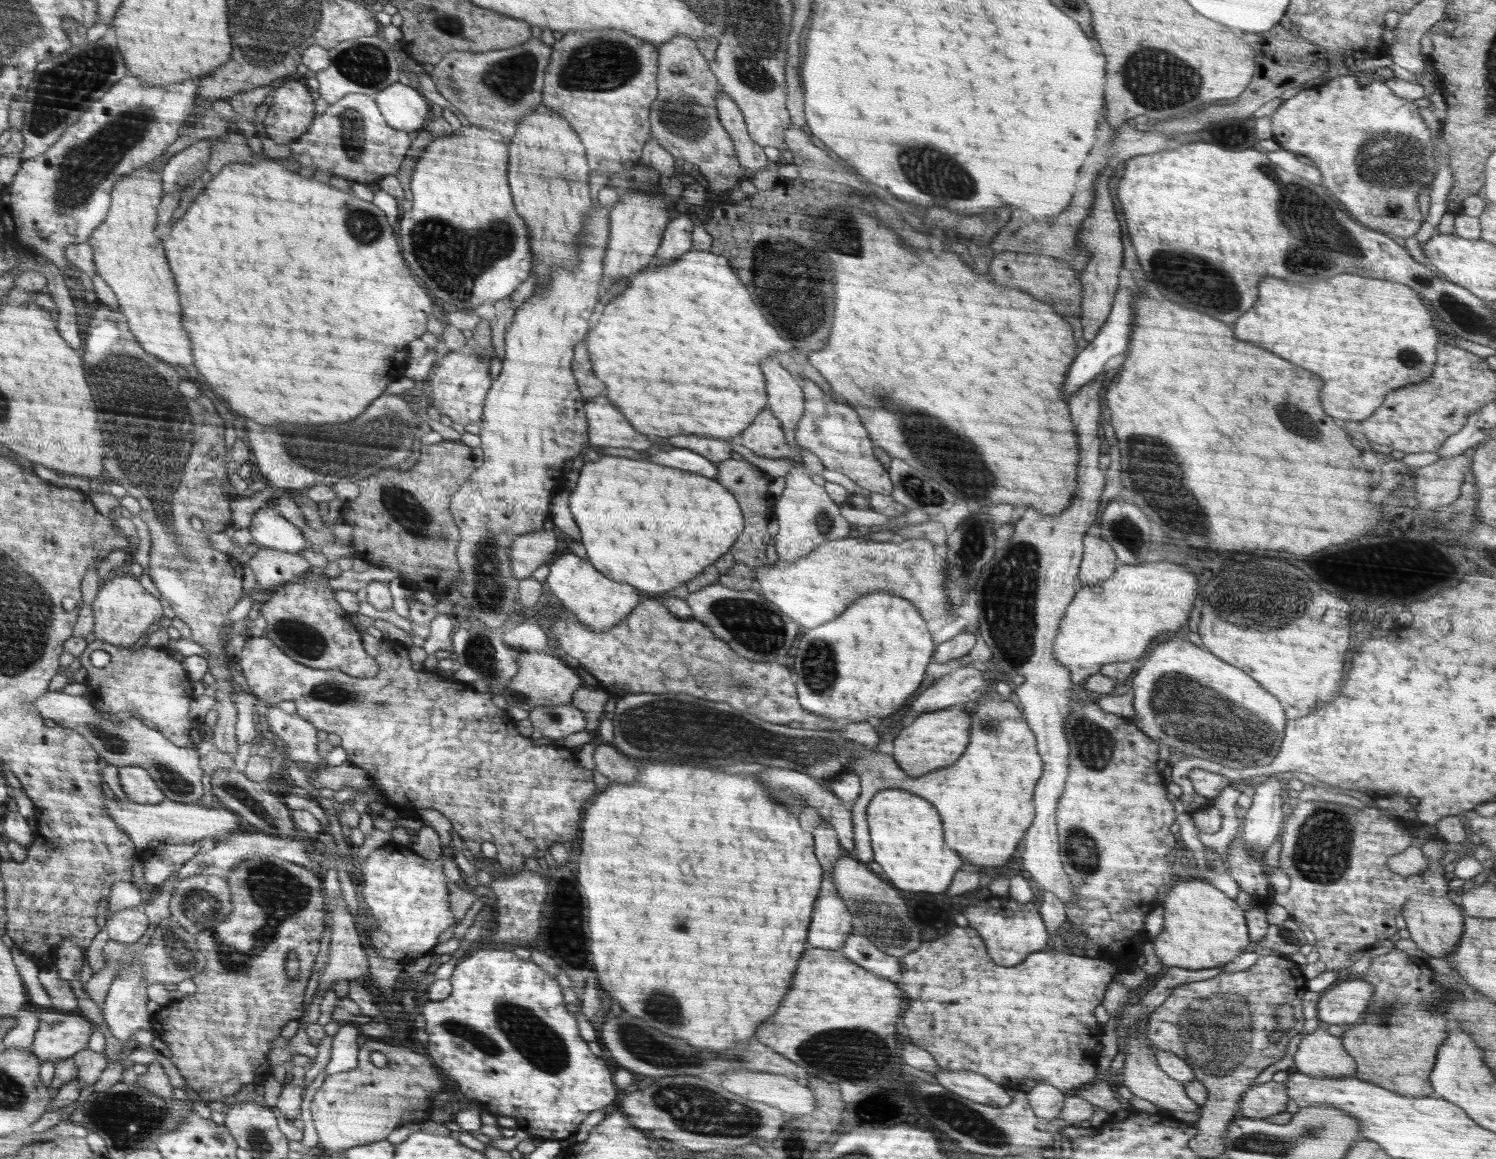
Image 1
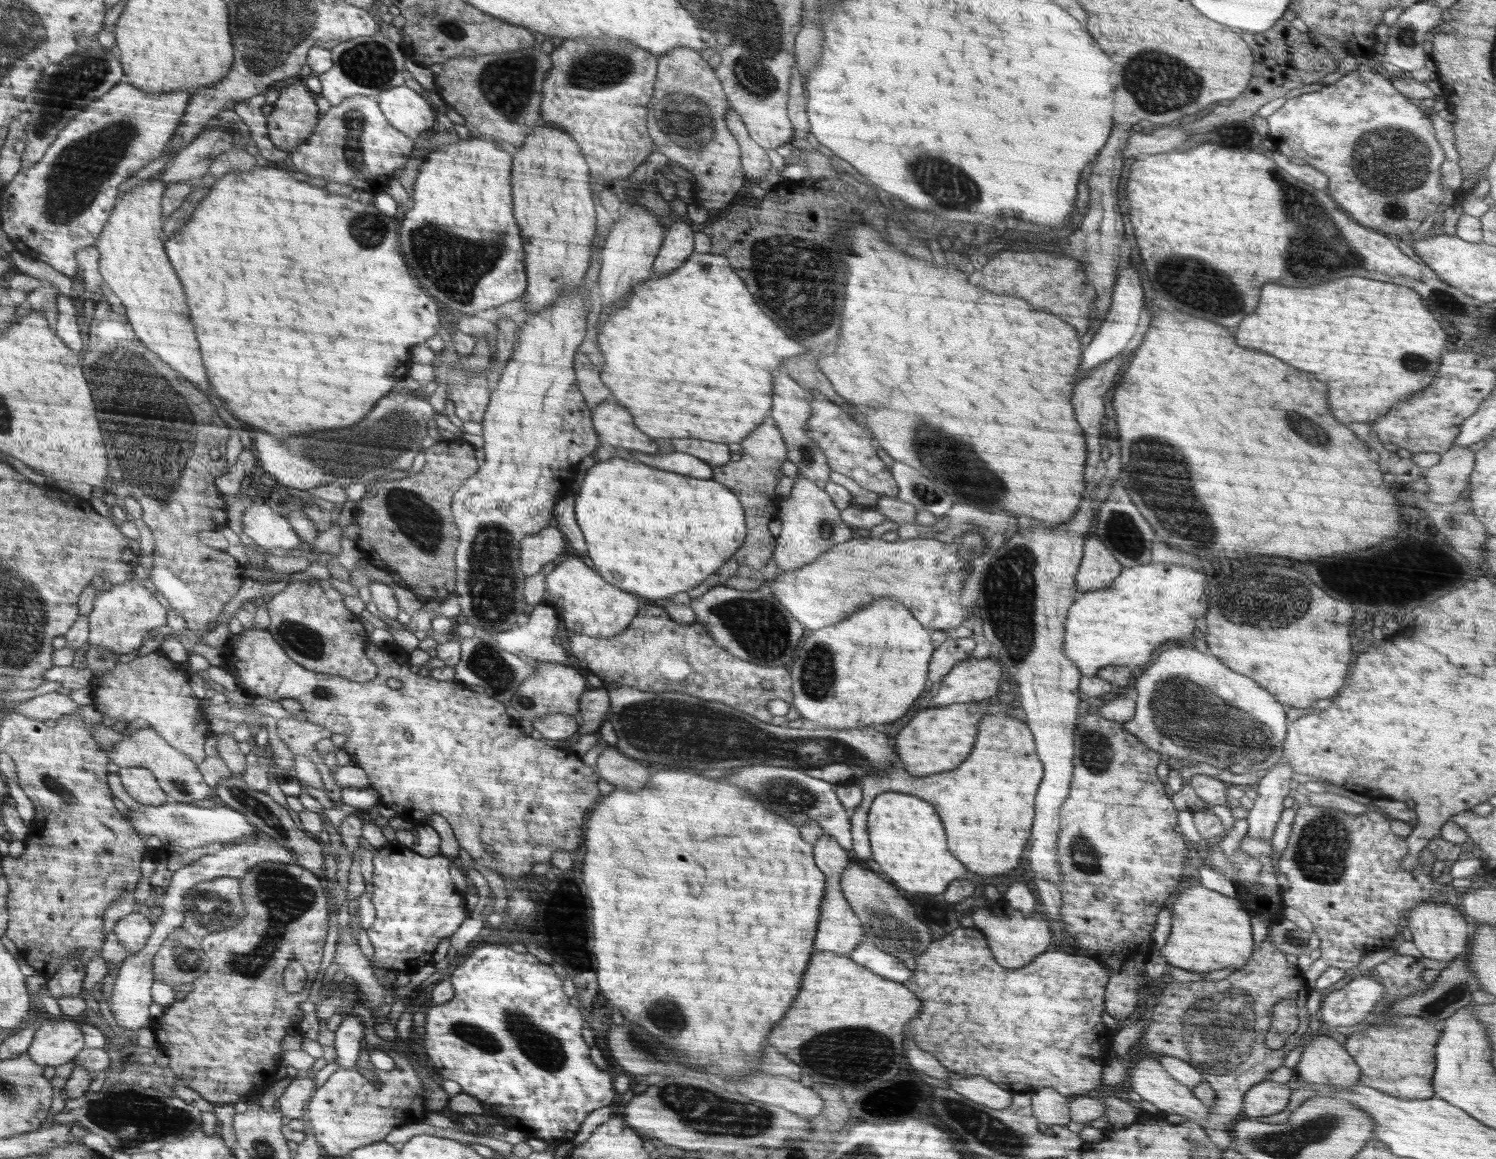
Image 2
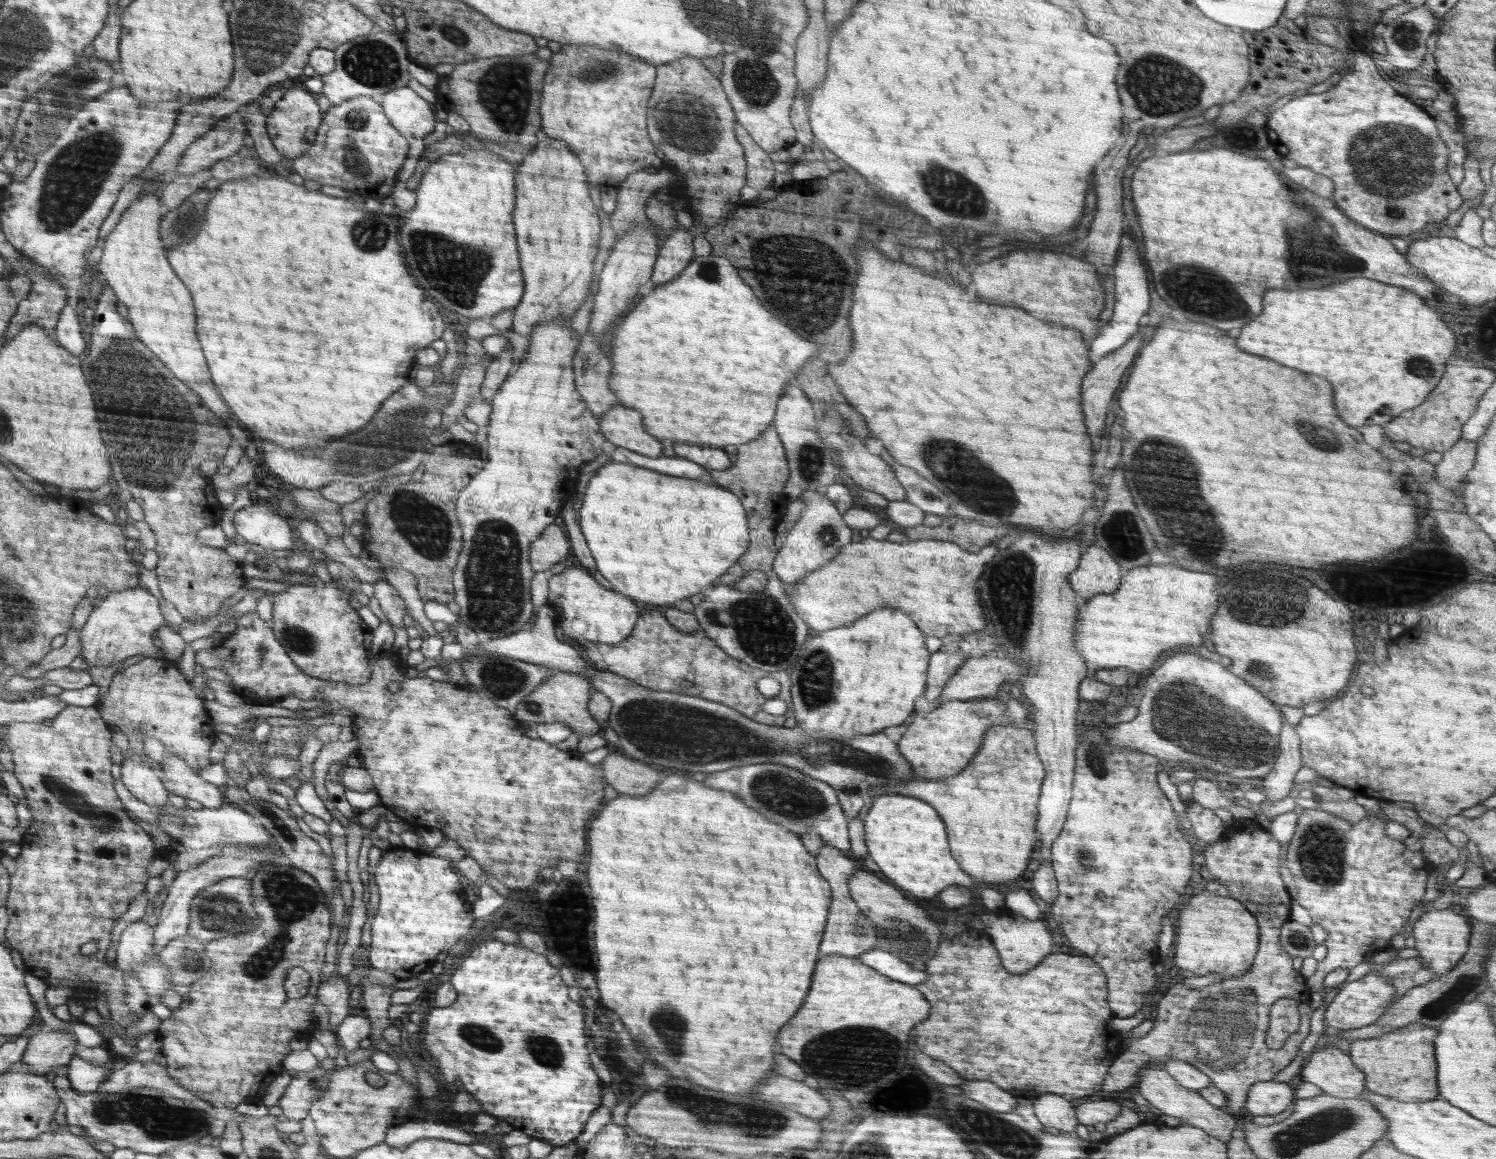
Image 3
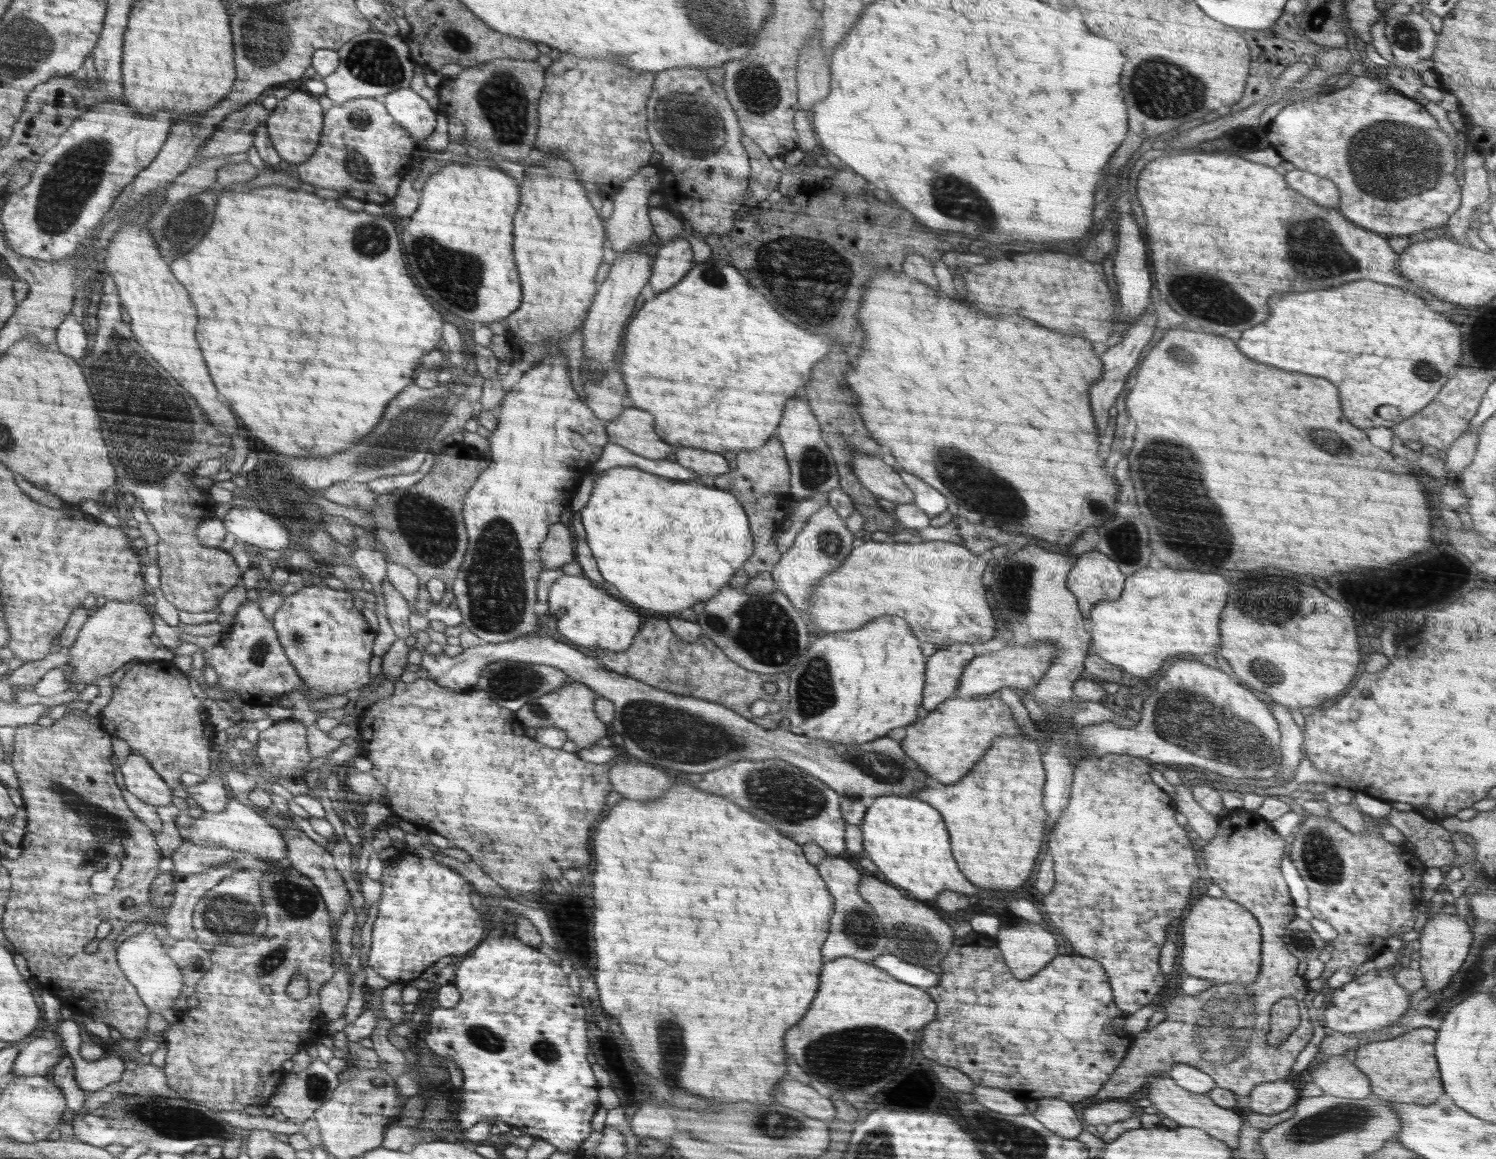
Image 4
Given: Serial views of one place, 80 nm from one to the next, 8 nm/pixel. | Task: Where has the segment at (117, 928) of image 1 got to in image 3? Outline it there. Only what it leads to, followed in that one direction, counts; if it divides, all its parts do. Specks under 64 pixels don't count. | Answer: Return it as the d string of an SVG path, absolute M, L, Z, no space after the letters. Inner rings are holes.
M139 919L122 931L115 958L117 968L121 969L124 974L130 972L137 976L141 987L148 995L148 1004L151 1007L161 1002L163 992L166 992L169 988L175 988L168 965L160 964L158 954L154 952L155 940L156 935L153 933L153 928Z

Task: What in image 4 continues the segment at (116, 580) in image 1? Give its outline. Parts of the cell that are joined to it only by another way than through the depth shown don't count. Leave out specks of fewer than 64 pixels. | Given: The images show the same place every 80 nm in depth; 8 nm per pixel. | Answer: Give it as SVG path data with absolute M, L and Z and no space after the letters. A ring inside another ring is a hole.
M147 592L140 601L130 603L107 601L101 608L93 609L69 650L69 665L74 667L72 668L74 677L88 685L96 685L98 679L110 677L132 658L171 661L174 657L172 652L150 644L152 622L154 622L154 616L150 615L150 610L154 608L152 603L154 603L154 596L148 595Z

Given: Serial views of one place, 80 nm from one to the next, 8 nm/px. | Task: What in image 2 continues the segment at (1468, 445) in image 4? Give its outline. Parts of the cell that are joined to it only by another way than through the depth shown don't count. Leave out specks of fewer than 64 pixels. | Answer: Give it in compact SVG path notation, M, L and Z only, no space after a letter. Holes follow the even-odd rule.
M1450 447L1436 465L1424 469L1421 480L1429 490L1422 497L1436 504L1456 502L1469 484L1474 463L1475 453L1469 447Z

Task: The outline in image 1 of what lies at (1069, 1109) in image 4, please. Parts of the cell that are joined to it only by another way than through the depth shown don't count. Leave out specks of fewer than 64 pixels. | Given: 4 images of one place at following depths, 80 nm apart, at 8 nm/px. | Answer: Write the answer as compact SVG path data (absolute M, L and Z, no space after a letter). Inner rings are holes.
M1036 1084L1035 1088L1028 1090L1026 1100L1038 1120L1056 1120L1064 1107L1064 1098L1067 1094L1054 1088L1050 1084Z

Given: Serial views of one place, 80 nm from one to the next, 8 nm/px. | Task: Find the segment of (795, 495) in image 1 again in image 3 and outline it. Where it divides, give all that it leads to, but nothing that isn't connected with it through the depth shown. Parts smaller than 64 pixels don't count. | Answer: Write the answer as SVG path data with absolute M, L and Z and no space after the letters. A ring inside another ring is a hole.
M806 490L799 500L806 503L806 508L796 525L790 529L784 545L778 551L777 560L774 561L773 571L785 588L786 585L793 586L807 574L834 560L841 549L851 542L855 532L845 523L844 516L826 495L818 495L816 490Z

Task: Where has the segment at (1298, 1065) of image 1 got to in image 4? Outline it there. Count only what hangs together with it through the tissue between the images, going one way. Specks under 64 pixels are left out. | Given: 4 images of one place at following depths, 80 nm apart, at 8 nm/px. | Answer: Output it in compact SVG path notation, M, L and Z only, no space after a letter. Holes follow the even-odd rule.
M1344 1055L1331 1056L1324 1062L1313 1062L1309 1069L1312 1083L1324 1091L1325 1095L1358 1101L1371 1094L1366 1074Z

